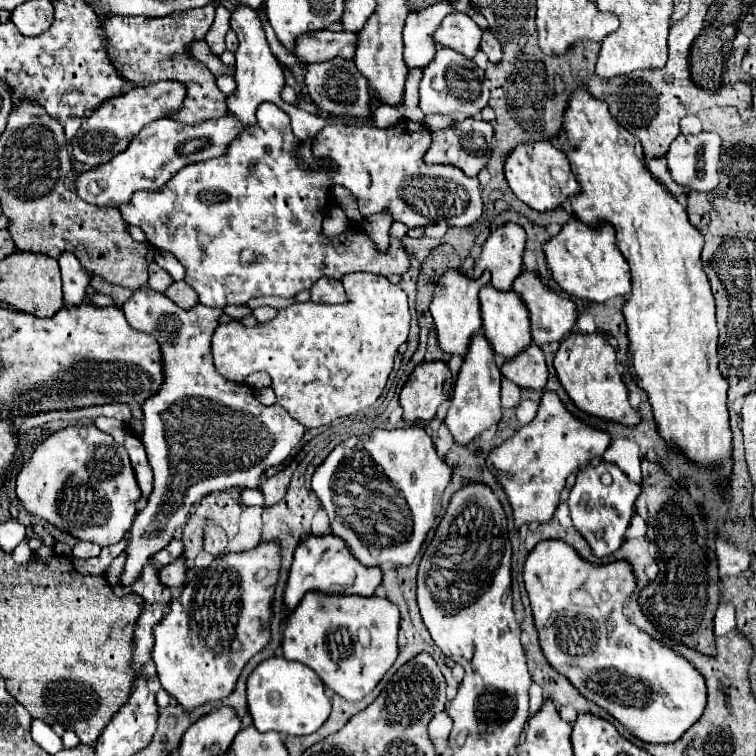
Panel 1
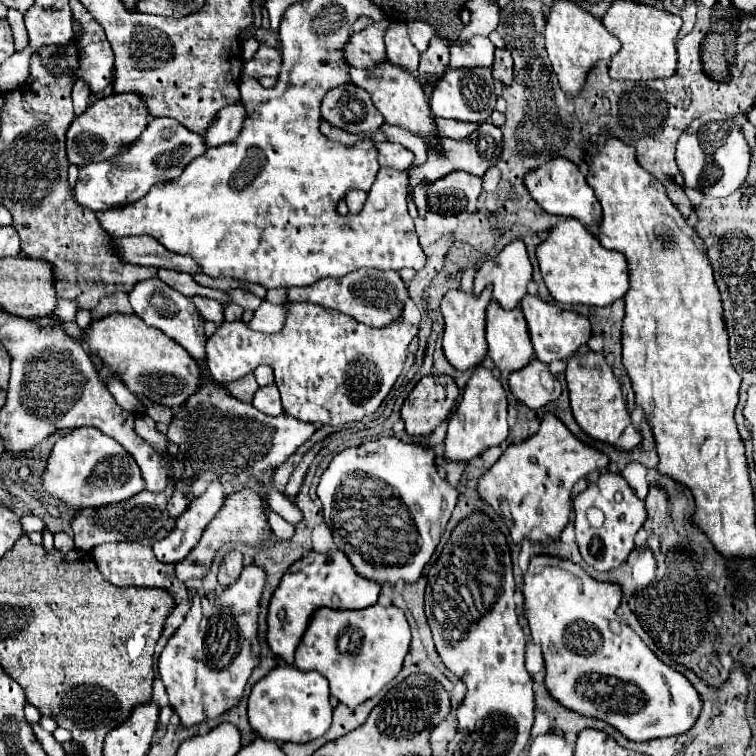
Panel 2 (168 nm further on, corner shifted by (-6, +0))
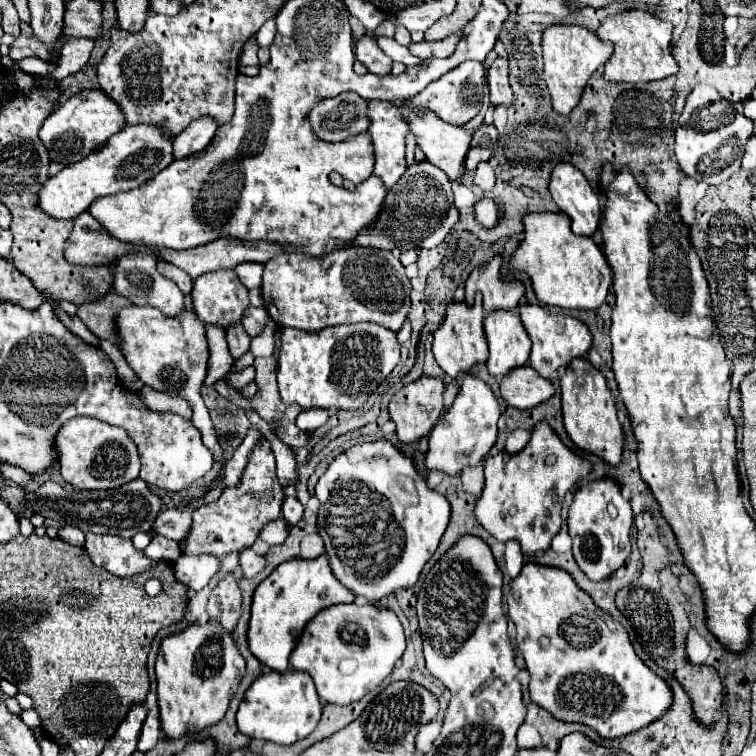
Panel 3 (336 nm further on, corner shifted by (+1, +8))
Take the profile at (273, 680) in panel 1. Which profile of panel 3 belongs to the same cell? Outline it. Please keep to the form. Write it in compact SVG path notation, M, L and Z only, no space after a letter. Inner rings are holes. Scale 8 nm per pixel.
M300 670L266 672L258 676L244 694L244 704L238 708L238 730L250 738L270 740L276 744L292 744L306 738L320 722L322 704L318 700L310 674Z

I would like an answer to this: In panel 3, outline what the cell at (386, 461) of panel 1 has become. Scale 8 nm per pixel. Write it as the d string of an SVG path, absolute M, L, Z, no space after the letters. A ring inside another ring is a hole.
M374 440L356 444L338 454L316 484L316 498L320 500L318 526L332 572L346 588L350 588L356 596L368 598L368 602L378 602L400 588L414 586L446 530L450 518L450 504L446 496L442 492L432 492L426 480L414 478L418 478L418 470L410 456L404 456L388 440ZM380 552L384 560L378 560Z

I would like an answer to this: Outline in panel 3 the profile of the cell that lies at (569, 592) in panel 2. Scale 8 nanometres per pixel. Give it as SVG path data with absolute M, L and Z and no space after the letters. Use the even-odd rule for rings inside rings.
M536 562L524 564L522 572L510 582L508 618L516 624L516 644L524 654L526 668L530 670L530 698L546 708L554 718L566 722L582 722L592 726L602 738L620 738L636 732L656 718L664 716L674 702L670 684L652 672L634 652L628 632L612 616L604 614L584 590L576 588L574 578L560 568L540 566ZM548 636L550 646L540 648L538 638Z

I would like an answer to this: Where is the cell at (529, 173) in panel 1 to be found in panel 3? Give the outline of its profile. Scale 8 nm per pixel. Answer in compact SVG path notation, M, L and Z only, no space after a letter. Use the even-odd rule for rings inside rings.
M560 162L560 166L556 166L550 174L548 190L558 208L570 216L576 234L592 236L596 232L600 224L602 202L576 166Z

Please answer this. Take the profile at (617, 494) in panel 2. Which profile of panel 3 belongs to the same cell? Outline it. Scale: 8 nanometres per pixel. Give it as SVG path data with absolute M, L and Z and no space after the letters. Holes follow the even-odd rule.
M612 478L592 480L574 492L568 516L568 532L572 536L574 558L580 570L594 582L614 574L630 554L630 530L634 524L630 502L622 496L620 486Z

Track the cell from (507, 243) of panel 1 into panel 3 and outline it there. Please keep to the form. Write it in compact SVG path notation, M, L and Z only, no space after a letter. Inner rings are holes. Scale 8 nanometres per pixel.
M496 254L486 266L474 268L468 276L466 284L466 302L474 302L474 292L482 292L484 296L484 312L494 310L516 310L520 298L524 296L524 286L520 280L510 282L502 280L502 256Z

